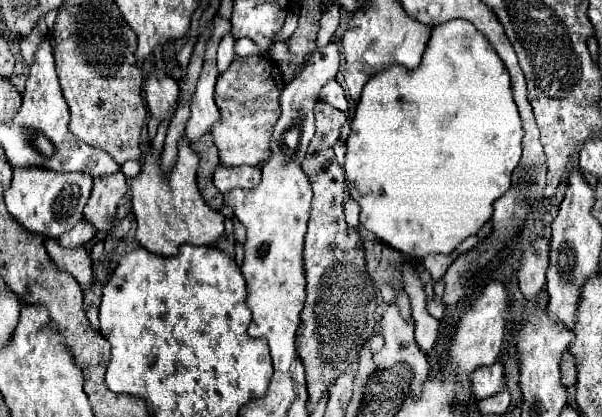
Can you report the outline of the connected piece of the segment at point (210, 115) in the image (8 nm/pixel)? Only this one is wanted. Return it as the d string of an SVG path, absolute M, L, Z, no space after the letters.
M217 16L213 36L207 44L203 72L199 76L197 90L195 90L193 100L191 100L191 118L189 118L187 130L185 130L185 136L187 136L189 142L195 142L201 136L209 134L213 130L213 124L219 120L219 108L217 108L215 98L213 98L215 82L217 82L217 76L219 76L219 70L217 70L217 64L215 64L215 52L217 52L219 40L227 32L229 32L229 20L223 20L223 18Z

